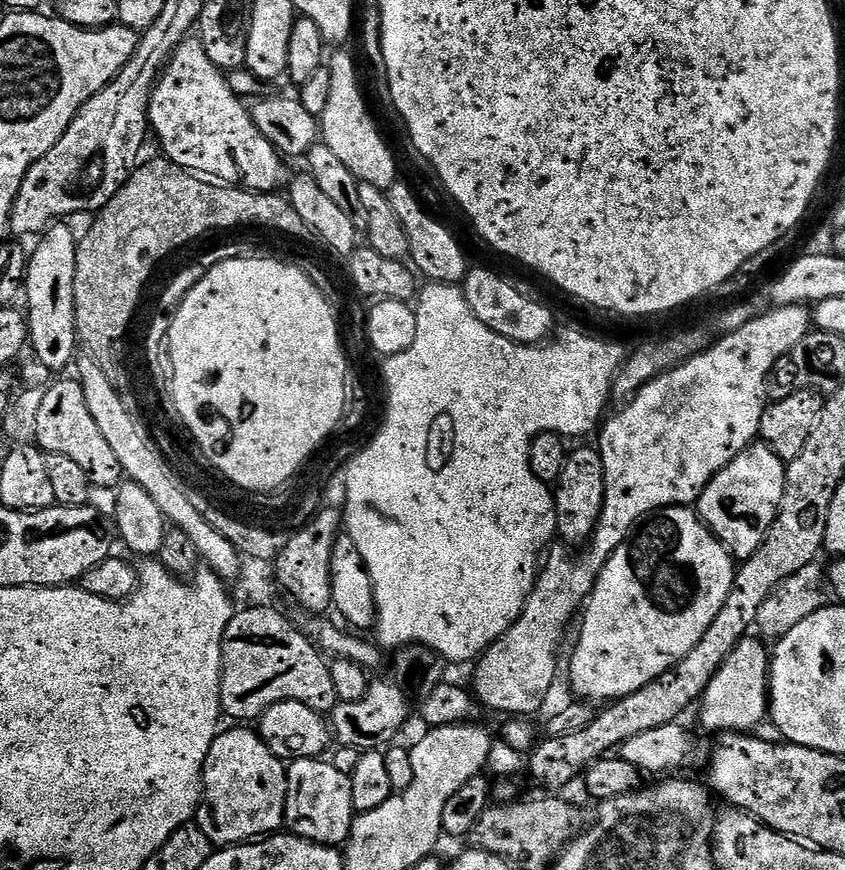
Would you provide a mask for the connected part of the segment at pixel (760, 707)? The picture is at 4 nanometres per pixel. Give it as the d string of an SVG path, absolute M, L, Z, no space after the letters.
M745 638L726 658L714 674L710 686L699 701L700 720L715 734L748 734L769 711L768 670L770 667L769 649L764 649L753 638Z

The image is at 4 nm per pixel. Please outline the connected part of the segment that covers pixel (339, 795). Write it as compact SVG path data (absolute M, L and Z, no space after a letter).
M324 758L293 760L287 765L288 793L286 794L284 824L294 836L313 840L315 844L340 846L352 832L354 813L350 798L351 776L334 770Z

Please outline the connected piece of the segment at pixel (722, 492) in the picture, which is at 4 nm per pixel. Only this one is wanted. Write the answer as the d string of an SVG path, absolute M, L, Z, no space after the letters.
M753 442L734 462L727 464L716 477L709 482L706 490L700 495L698 501L698 515L704 521L705 526L715 534L724 544L724 547L732 553L737 561L749 560L762 546L770 526L780 509L782 494L784 493L784 473L786 471L785 461L774 454L767 444L763 442Z

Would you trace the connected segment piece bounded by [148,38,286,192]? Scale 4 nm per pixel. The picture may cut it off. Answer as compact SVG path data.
M189 38L183 40L176 48L176 53L172 55L168 62L167 68L160 74L159 80L156 82L156 88L152 92L152 101L148 107L148 123L151 131L154 133L154 140L160 143L160 148L167 159L172 160L178 166L182 166L188 172L194 172L201 178L211 178L213 181L238 188L249 188L252 192L276 192L283 189L286 184L286 175L284 176L285 157L281 156L279 150L273 146L266 138L262 138L262 134L258 130L258 126L254 126L254 120L249 105L245 103L241 97L234 94L234 90L228 85L228 76L218 66L214 66L214 62L210 62L210 58L206 58L206 50L202 46L199 38Z

